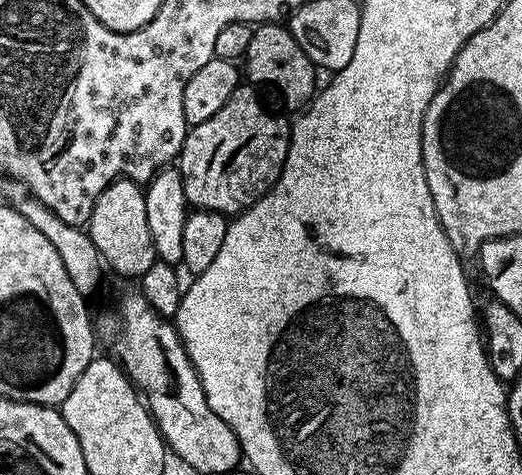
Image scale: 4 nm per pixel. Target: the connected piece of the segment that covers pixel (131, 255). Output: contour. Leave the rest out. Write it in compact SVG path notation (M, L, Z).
M127 178L116 179L95 201L87 224L91 241L99 249L104 266L125 279L140 280L151 265L158 261L155 241L151 241L151 228L147 225L147 205L142 184L133 183Z

